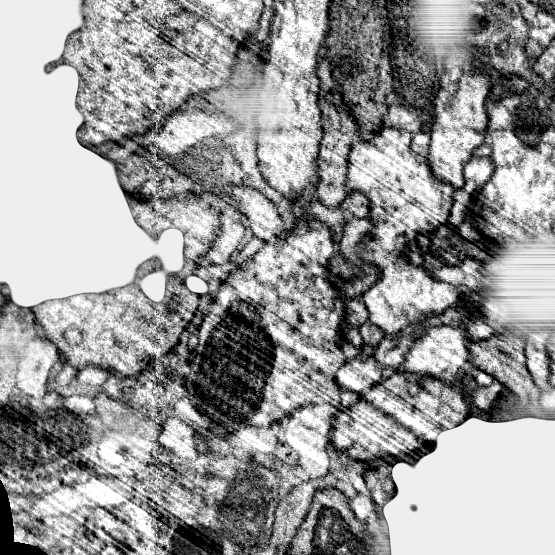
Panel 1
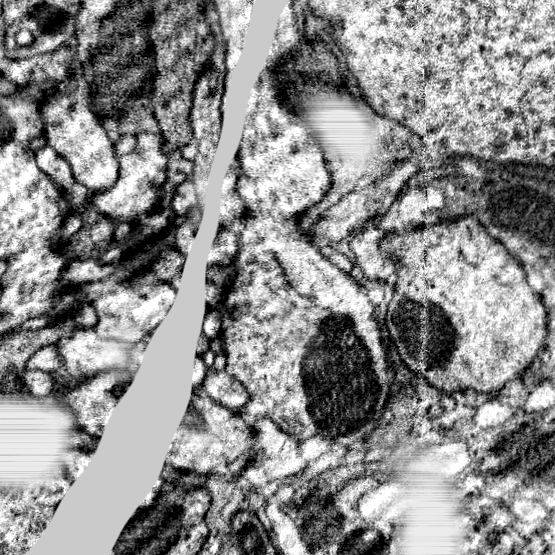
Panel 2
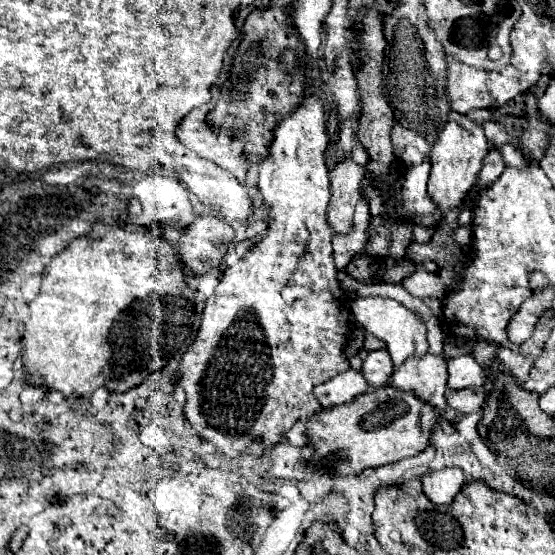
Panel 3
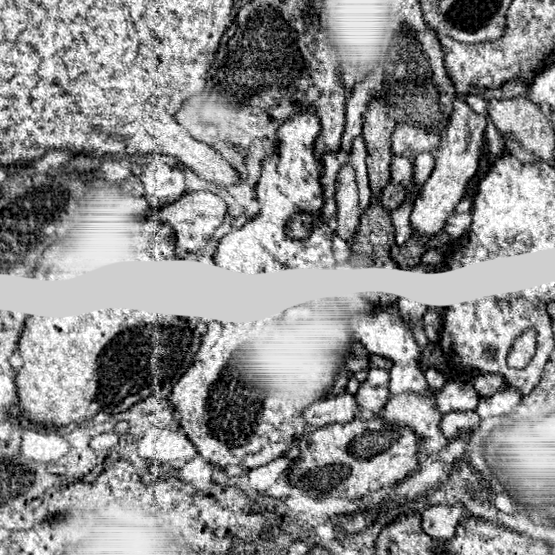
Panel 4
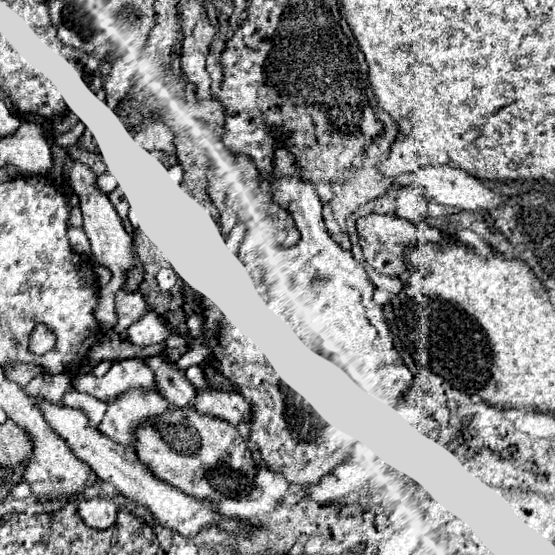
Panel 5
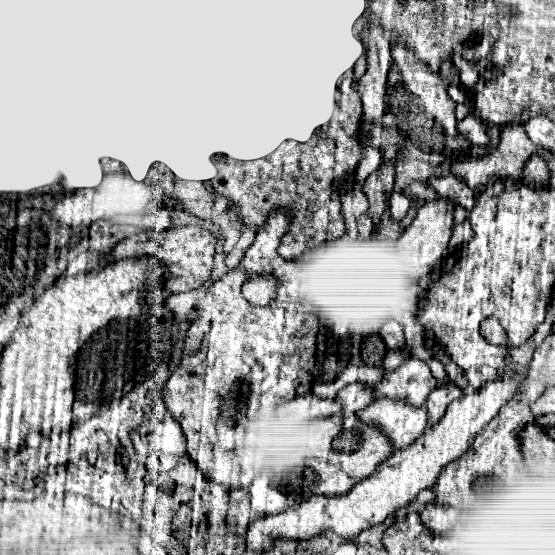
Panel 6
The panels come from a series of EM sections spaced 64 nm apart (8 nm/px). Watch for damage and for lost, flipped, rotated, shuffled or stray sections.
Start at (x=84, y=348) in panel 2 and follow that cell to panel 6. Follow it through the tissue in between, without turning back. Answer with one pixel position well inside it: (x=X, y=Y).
(x=402, y=426)

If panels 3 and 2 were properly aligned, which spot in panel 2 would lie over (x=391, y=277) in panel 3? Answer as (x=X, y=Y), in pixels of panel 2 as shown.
(x=150, y=272)

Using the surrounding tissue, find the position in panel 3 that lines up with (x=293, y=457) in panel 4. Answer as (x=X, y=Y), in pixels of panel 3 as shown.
(x=293, y=446)

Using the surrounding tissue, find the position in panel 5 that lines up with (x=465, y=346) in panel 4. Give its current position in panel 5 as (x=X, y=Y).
(x=69, y=333)

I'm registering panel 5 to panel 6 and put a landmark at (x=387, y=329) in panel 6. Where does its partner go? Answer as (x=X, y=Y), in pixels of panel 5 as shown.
(x=152, y=333)

